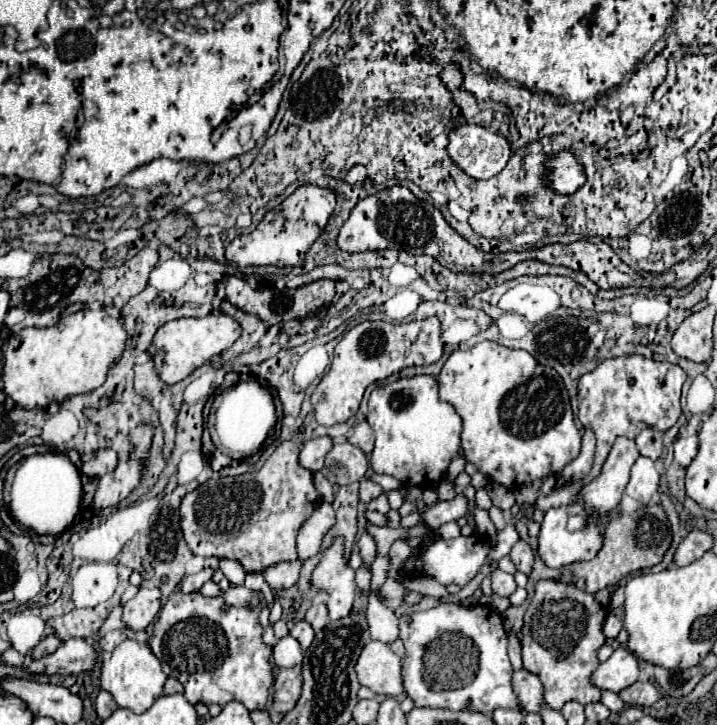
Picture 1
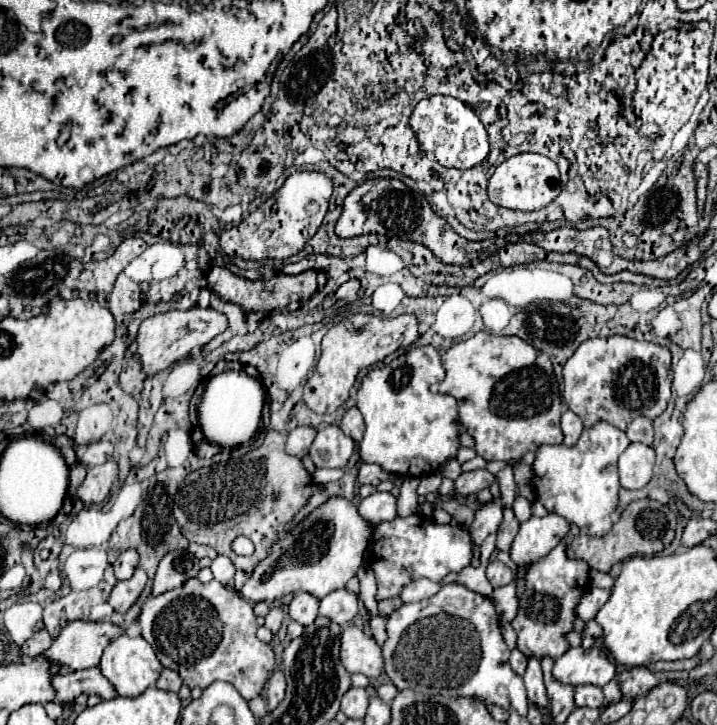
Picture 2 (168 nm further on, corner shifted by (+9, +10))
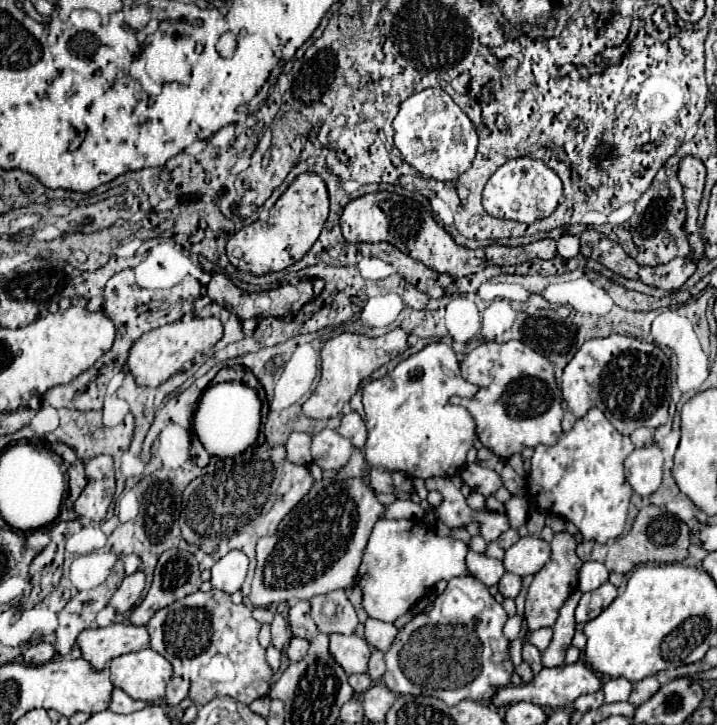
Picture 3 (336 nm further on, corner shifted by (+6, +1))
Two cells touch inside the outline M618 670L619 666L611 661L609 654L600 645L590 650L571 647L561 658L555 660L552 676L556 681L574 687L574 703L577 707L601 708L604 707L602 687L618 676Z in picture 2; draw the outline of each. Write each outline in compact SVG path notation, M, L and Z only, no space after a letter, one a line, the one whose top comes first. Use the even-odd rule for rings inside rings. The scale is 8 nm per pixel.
M600 645L590 650L571 647L554 662L552 676L556 681L572 687L594 685L604 687L618 676L619 666Z
M594 685L574 687L574 703L577 707L604 707L604 694L602 687Z

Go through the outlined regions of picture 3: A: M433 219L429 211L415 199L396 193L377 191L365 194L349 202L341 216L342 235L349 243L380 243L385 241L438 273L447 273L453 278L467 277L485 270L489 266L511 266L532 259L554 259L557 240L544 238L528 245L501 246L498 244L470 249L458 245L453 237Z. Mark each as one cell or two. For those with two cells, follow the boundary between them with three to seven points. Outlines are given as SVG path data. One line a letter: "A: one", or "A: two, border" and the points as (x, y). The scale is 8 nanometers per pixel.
A: one

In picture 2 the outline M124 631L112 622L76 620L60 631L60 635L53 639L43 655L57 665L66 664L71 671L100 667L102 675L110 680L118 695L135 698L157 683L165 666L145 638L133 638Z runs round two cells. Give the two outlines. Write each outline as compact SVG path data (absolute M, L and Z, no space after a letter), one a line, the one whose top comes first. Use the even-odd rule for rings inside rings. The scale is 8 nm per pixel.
M76 620L60 631L60 635L53 639L50 648L43 655L57 665L66 664L71 671L99 667L103 650L110 644L111 640L122 635L124 631L121 626L112 622Z
M125 633L111 640L103 650L99 667L102 675L114 685L116 693L127 698L135 698L157 683L165 666L162 665L150 643L142 636L135 638Z

